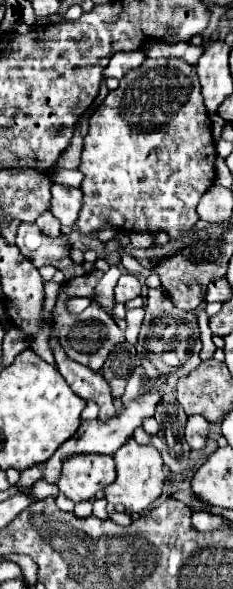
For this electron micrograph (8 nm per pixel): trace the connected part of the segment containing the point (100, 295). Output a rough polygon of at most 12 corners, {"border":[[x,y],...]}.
{"border":[[110,267],[98,281],[94,301],[116,319],[120,329],[124,319],[114,315],[114,287],[122,271]]}

